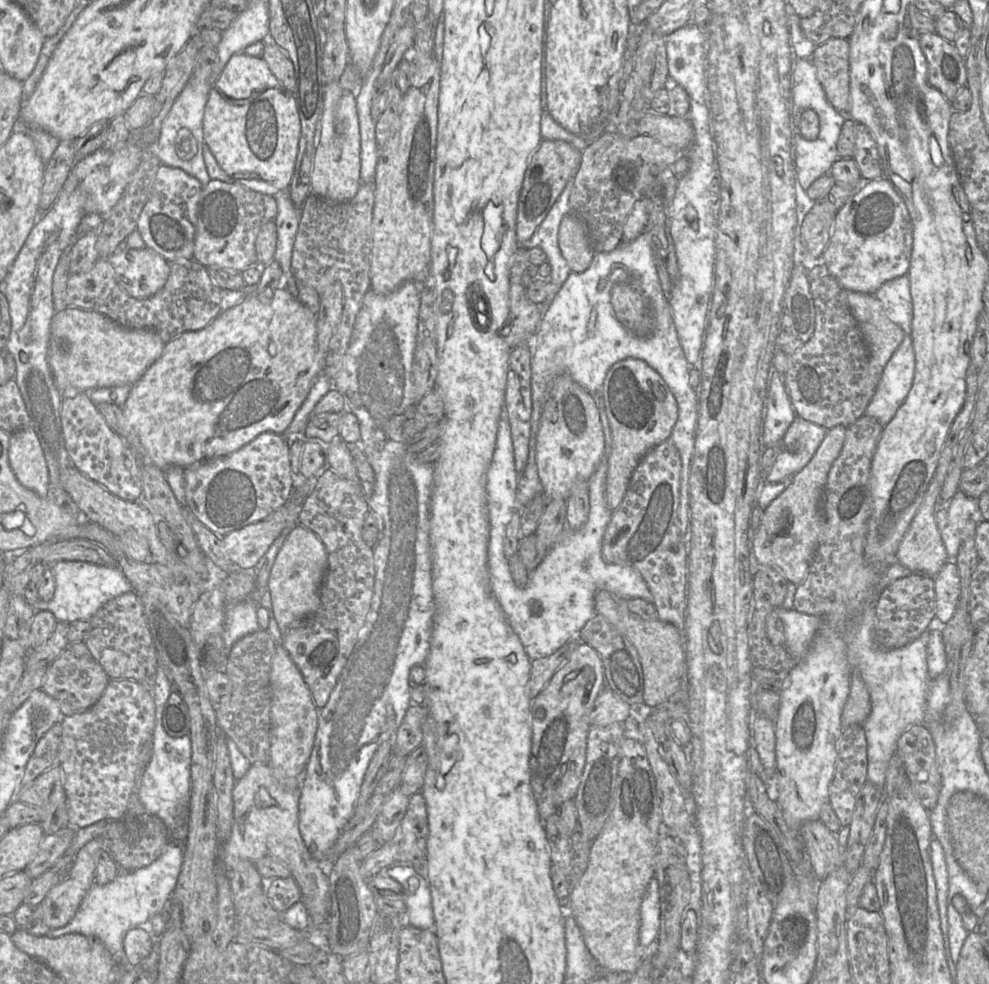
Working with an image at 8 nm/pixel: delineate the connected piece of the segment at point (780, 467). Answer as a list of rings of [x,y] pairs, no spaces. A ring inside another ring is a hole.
[[[797,416],[783,437],[783,451],[764,476],[764,481],[777,483],[793,477],[812,459],[828,430]]]

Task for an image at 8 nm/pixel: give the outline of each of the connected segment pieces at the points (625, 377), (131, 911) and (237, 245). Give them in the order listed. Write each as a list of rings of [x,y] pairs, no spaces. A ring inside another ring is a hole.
[[[635,358],[622,360],[610,368],[602,393],[612,433],[605,497],[609,509],[615,511],[643,456],[669,439],[678,420],[678,404],[661,375],[645,361]]]
[[[170,840],[162,854],[151,864],[133,871],[120,872],[113,881],[104,885],[94,882],[72,920],[61,928],[50,930],[46,936],[57,938],[67,934],[81,934],[97,938],[105,945],[122,968],[134,967],[128,964],[128,959],[124,952],[125,935],[131,929],[149,921],[156,914],[166,911],[177,884],[183,856],[184,845],[175,840]]]
[[[211,179],[201,191],[193,259],[205,267],[243,272],[258,265],[255,241],[262,226],[275,221],[277,204],[273,196],[252,191],[234,182]]]

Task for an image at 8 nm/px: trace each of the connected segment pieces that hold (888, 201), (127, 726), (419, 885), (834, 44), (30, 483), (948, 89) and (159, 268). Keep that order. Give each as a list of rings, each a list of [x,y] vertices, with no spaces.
[[[885,178],[860,181],[854,195],[837,211],[821,260],[844,290],[874,294],[885,282],[908,274],[913,225],[908,209]]]
[[[113,679],[103,694],[87,710],[62,718],[59,764],[64,775],[64,790],[69,825],[74,828],[91,826],[101,820],[122,819],[127,813],[131,794],[141,774],[140,753],[147,741],[153,742],[155,703],[153,694],[135,680]]]
[[[410,865],[385,868],[378,875],[392,878],[401,884],[406,905],[406,924],[420,929],[434,929],[431,892],[426,879]]]
[[[830,38],[817,45],[810,58],[828,101],[847,115],[850,107],[849,51],[848,39]]]
[[[30,425],[10,434],[8,458],[17,480],[38,496],[48,498],[48,467],[37,435]]]
[[[936,32],[920,33],[918,41],[927,61],[929,84],[952,101],[967,85],[965,57],[959,55],[952,42]]]
[[[148,247],[118,249],[107,260],[114,269],[119,286],[136,299],[149,298],[157,293],[163,288],[170,274],[170,263]]]

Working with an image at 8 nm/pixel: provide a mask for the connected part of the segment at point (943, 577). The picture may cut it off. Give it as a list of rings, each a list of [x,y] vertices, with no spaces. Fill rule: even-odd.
[[[949,560],[934,577],[935,620],[945,624],[953,616],[960,594],[959,583],[958,568]]]

